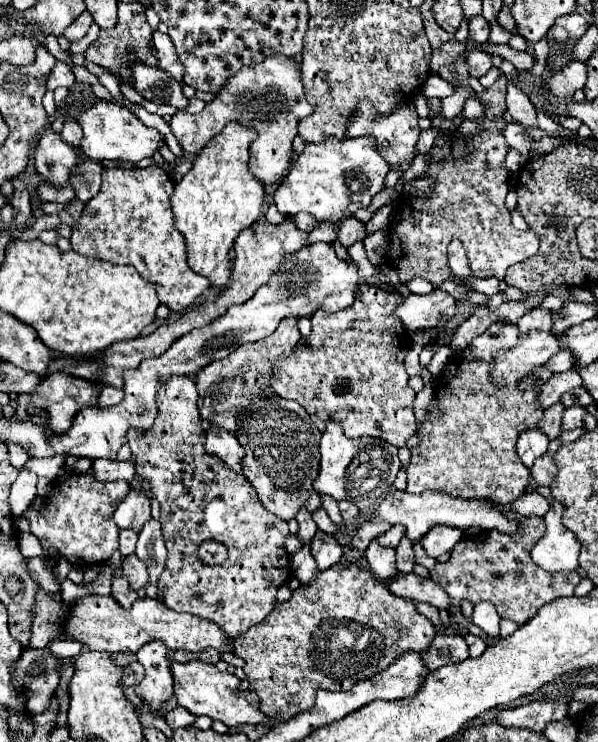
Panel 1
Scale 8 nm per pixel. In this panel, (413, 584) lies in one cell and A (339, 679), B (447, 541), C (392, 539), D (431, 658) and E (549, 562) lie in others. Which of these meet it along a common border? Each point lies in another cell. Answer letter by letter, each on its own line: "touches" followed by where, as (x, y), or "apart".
A: touches (396, 594)
B: apart
C: apart
D: apart
E: apart

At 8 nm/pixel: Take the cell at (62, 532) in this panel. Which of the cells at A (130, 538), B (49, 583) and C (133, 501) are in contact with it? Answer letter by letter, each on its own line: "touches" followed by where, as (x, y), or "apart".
A: touches (118, 539)
B: touches (46, 562)
C: touches (115, 510)

